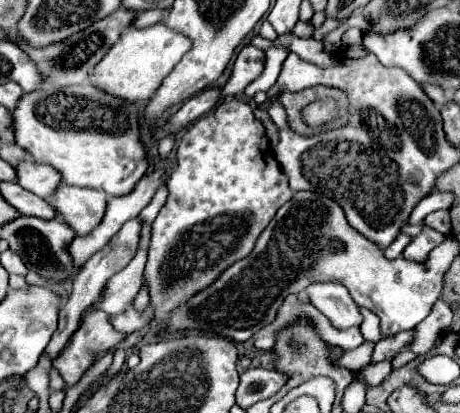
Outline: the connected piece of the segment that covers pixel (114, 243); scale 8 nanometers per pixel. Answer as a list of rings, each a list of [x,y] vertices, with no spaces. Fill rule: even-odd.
[[[135,218],[135,220],[129,220],[113,238],[111,238],[111,244],[107,244],[107,248],[95,252],[95,256],[91,256],[91,260],[87,260],[87,264],[81,268],[81,272],[73,278],[73,292],[69,294],[69,300],[63,304],[61,308],[61,314],[59,314],[59,328],[55,330],[55,336],[51,338],[51,342],[47,344],[47,348],[43,350],[51,360],[55,356],[59,356],[59,352],[65,348],[65,344],[69,342],[69,338],[73,336],[73,332],[79,328],[79,320],[81,320],[81,314],[85,312],[85,308],[89,308],[99,292],[103,290],[103,286],[107,284],[107,280],[117,274],[119,270],[123,270],[131,258],[135,256],[137,252],[137,244],[139,244],[139,230],[141,230],[141,220]]]

